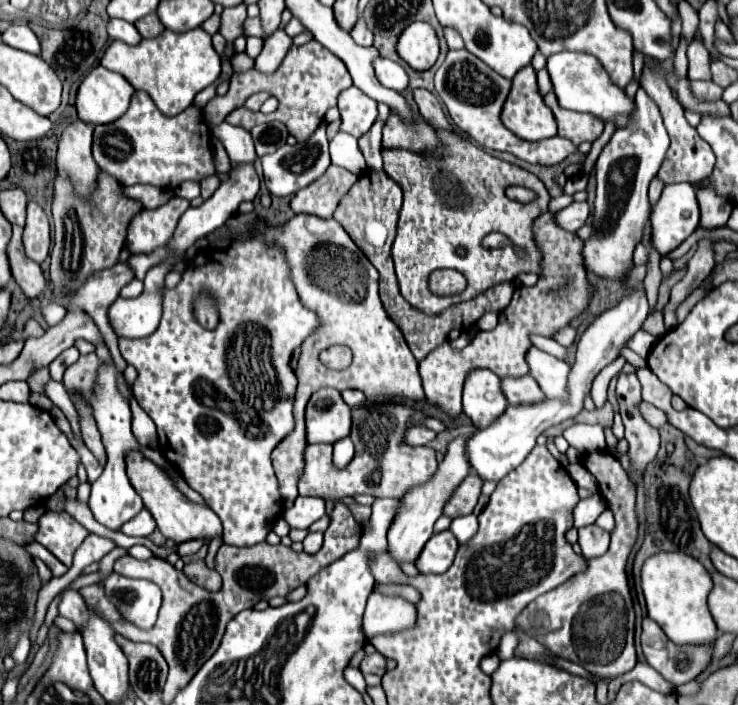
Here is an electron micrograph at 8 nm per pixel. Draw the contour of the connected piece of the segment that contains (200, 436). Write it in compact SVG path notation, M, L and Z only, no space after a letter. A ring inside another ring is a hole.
M256 212L228 219L227 226L234 233L232 246L226 250L200 250L182 274L182 282L172 290L164 290L162 322L152 336L136 340L120 338L122 358L138 370L132 386L134 396L156 424L162 456L180 470L186 484L218 514L224 524L224 544L232 546L264 542L270 524L284 510L270 452L294 430L292 400L298 382L290 368L290 356L320 326L320 318L304 308L296 288L292 288L290 266L282 248L266 244L262 236L250 234L254 226L252 218L258 218ZM200 292L208 292L216 302L220 320L216 330L202 328L192 314L192 302Z

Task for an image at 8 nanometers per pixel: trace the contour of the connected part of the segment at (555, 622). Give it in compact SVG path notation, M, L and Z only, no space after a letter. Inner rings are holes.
M608 452L586 454L582 458L582 464L598 480L600 494L604 496L608 508L616 518L610 548L604 556L588 560L586 572L576 574L560 588L542 594L534 602L530 602L516 618L516 628L544 644L554 656L576 662L588 672L612 680L630 672L636 666L634 606L624 570L638 534L638 522L634 512L636 490L622 470L618 458Z

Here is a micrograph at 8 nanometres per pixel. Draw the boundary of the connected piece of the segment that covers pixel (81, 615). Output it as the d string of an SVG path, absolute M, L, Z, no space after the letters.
M64 590L60 594L58 610L60 610L60 616L74 622L78 632L80 632L80 628L84 628L84 620L88 620L88 612L84 612L84 600L82 600L82 596L78 592Z

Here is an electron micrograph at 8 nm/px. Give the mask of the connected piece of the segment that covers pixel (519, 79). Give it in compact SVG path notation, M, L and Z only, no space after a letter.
M524 66L512 78L512 88L510 88L510 94L508 94L504 108L502 108L502 122L504 122L506 128L510 128L510 132L514 132L522 140L536 142L536 140L556 136L556 120L554 120L550 108L544 104L544 100L540 96L537 73L534 72L532 66Z

